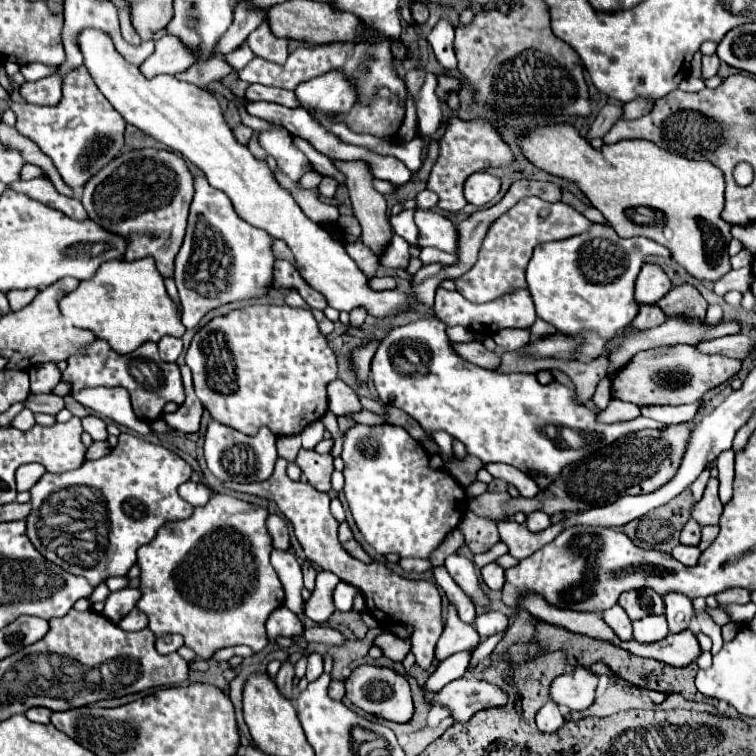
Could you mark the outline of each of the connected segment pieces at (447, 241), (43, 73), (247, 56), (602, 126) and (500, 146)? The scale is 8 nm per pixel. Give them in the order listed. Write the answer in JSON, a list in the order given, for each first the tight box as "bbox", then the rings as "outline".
[{"bbox":[415,211,457,253],"outline":[[[415,211],[415,225],[419,229],[419,239],[417,239],[417,247],[439,247],[445,249],[449,253],[453,253],[457,249],[457,233],[455,233],[455,225],[433,211]]]},{"bbox":[21,63,57,81],"outline":[[[31,63],[31,65],[23,65],[21,67],[21,75],[29,81],[29,79],[43,79],[49,75],[55,75],[57,67],[49,67],[43,63]]]},{"bbox":[223,43,253,71],"outline":[[[243,43],[239,49],[235,49],[235,51],[227,53],[227,55],[223,55],[223,59],[225,59],[225,61],[227,61],[235,71],[239,71],[241,65],[245,65],[247,61],[253,59],[253,51]]]},{"bbox":[587,105,623,141],"outline":[[[605,105],[599,111],[597,119],[593,121],[593,125],[591,125],[589,133],[587,133],[587,139],[591,141],[593,137],[603,137],[611,129],[611,125],[621,119],[621,115],[623,115],[623,107],[621,105]]]},{"bbox":[427,119,513,213],"outline":[[[453,119],[447,127],[445,137],[439,143],[439,157],[431,169],[427,187],[439,195],[439,207],[443,211],[455,213],[467,205],[461,201],[461,195],[463,195],[463,183],[471,173],[483,171],[489,167],[509,165],[511,161],[513,161],[513,155],[511,155],[509,147],[501,141],[499,133],[495,131],[495,127],[491,123],[485,123],[485,121],[463,123],[461,119]]]}]

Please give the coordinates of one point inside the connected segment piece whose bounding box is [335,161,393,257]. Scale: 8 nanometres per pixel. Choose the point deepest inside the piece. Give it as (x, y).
(369, 207)

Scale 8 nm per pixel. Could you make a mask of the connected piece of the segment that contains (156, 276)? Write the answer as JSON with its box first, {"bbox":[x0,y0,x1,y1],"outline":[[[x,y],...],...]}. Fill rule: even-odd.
{"bbox":[59,257,185,355],"outline":[[[153,257],[101,263],[91,279],[81,281],[75,291],[59,301],[59,309],[75,327],[91,331],[97,339],[105,339],[117,355],[129,355],[143,343],[157,343],[165,335],[183,337],[185,333],[181,307],[169,297]]]}

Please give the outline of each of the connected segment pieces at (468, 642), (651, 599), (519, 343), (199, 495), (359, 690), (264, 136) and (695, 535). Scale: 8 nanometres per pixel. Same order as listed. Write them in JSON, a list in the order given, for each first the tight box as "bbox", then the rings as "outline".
[{"bbox":[435,603,479,661],"outline":[[[449,603],[449,607],[447,607],[447,625],[445,625],[443,637],[439,639],[437,649],[435,649],[437,661],[443,661],[453,653],[467,651],[477,643],[479,643],[479,635],[475,633],[475,627],[469,625],[469,623],[463,623],[457,615],[455,605]]]},{"bbox":[617,589,665,621],"outline":[[[653,589],[625,591],[625,593],[619,595],[617,603],[627,611],[631,621],[635,621],[639,617],[645,617],[645,615],[651,615],[651,613],[659,613],[661,615],[665,611],[661,595],[653,593]]]},{"bbox":[493,329,531,351],"outline":[[[503,329],[493,335],[493,341],[505,351],[519,351],[531,343],[531,333],[527,329]]]},{"bbox":[179,481,211,507],"outline":[[[187,481],[179,487],[179,495],[193,507],[201,507],[211,499],[211,489],[203,483],[195,483],[195,481]]]},{"bbox":[345,665,413,723],"outline":[[[361,665],[349,675],[349,679],[345,681],[345,689],[347,689],[347,699],[371,715],[395,723],[407,723],[413,717],[413,699],[411,699],[409,681],[405,675],[399,675],[389,667]]]},{"bbox":[259,125,309,181],"outline":[[[275,125],[269,131],[261,131],[259,143],[263,143],[263,149],[277,159],[279,169],[293,181],[299,181],[309,171],[309,159],[295,147],[287,129]]]},{"bbox":[681,519,701,545],"outline":[[[689,519],[681,531],[681,543],[683,545],[699,545],[701,541],[701,525],[693,519]]]}]

